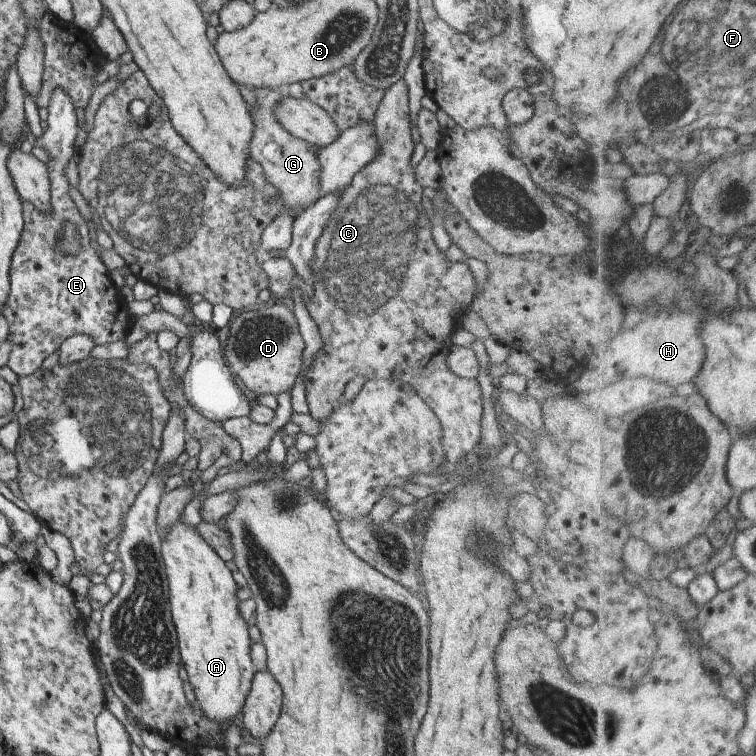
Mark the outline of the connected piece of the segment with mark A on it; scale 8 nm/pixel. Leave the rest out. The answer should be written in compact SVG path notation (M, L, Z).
M180 520L168 530L165 540L160 540L160 553L168 582L170 615L176 632L180 663L204 717L224 728L232 722L238 722L255 672L249 659L249 647L252 643L247 637L247 625L237 612L239 601L236 599L236 590L239 587L233 582L227 566L203 542L194 527L188 527Z

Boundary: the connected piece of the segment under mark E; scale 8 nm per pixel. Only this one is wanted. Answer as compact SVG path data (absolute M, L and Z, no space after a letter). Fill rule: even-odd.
M54 89L46 109L46 129L36 138L35 145L47 152L45 166L50 184L50 209L40 211L30 202L21 203L23 230L10 258L9 292L2 310L8 326L6 340L11 343L6 365L19 378L39 369L45 357L53 354L70 336L87 335L97 346L123 341L133 326L132 308L112 283L109 271L89 244L92 238L87 233L86 220L67 193L69 185L65 179L65 166L78 150L74 143L77 133L75 108L63 89ZM64 220L74 224L81 237L80 251L74 257L63 257L53 249Z

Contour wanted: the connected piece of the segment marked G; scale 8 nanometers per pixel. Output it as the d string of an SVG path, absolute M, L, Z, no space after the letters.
M254 89L251 91L253 95L257 99L258 108L255 111L251 110L251 107L248 106L248 111L250 112L252 121L254 122L254 129L252 134L252 139L250 140L250 145L248 146L248 154L249 158L253 159L258 165L261 165L261 168L263 169L265 178L267 182L270 182L272 184L272 187L275 187L278 190L278 194L276 198L281 199L284 203L282 208L280 209L280 214L284 213L285 211L293 211L294 216L293 218L296 218L296 216L301 212L305 211L307 207L310 207L317 199L319 199L318 196L318 163L316 159L317 152L311 151L310 146L308 143L306 143L304 140L295 138L294 136L291 136L275 119L272 115L272 108L276 105L276 102L282 97L282 94L285 93L283 89L277 90L277 89Z

